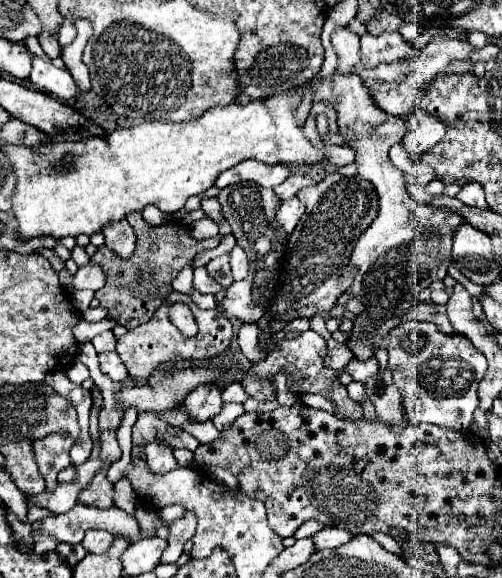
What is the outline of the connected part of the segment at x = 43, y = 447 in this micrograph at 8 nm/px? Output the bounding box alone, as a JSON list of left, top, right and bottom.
[33,433,73,491]

